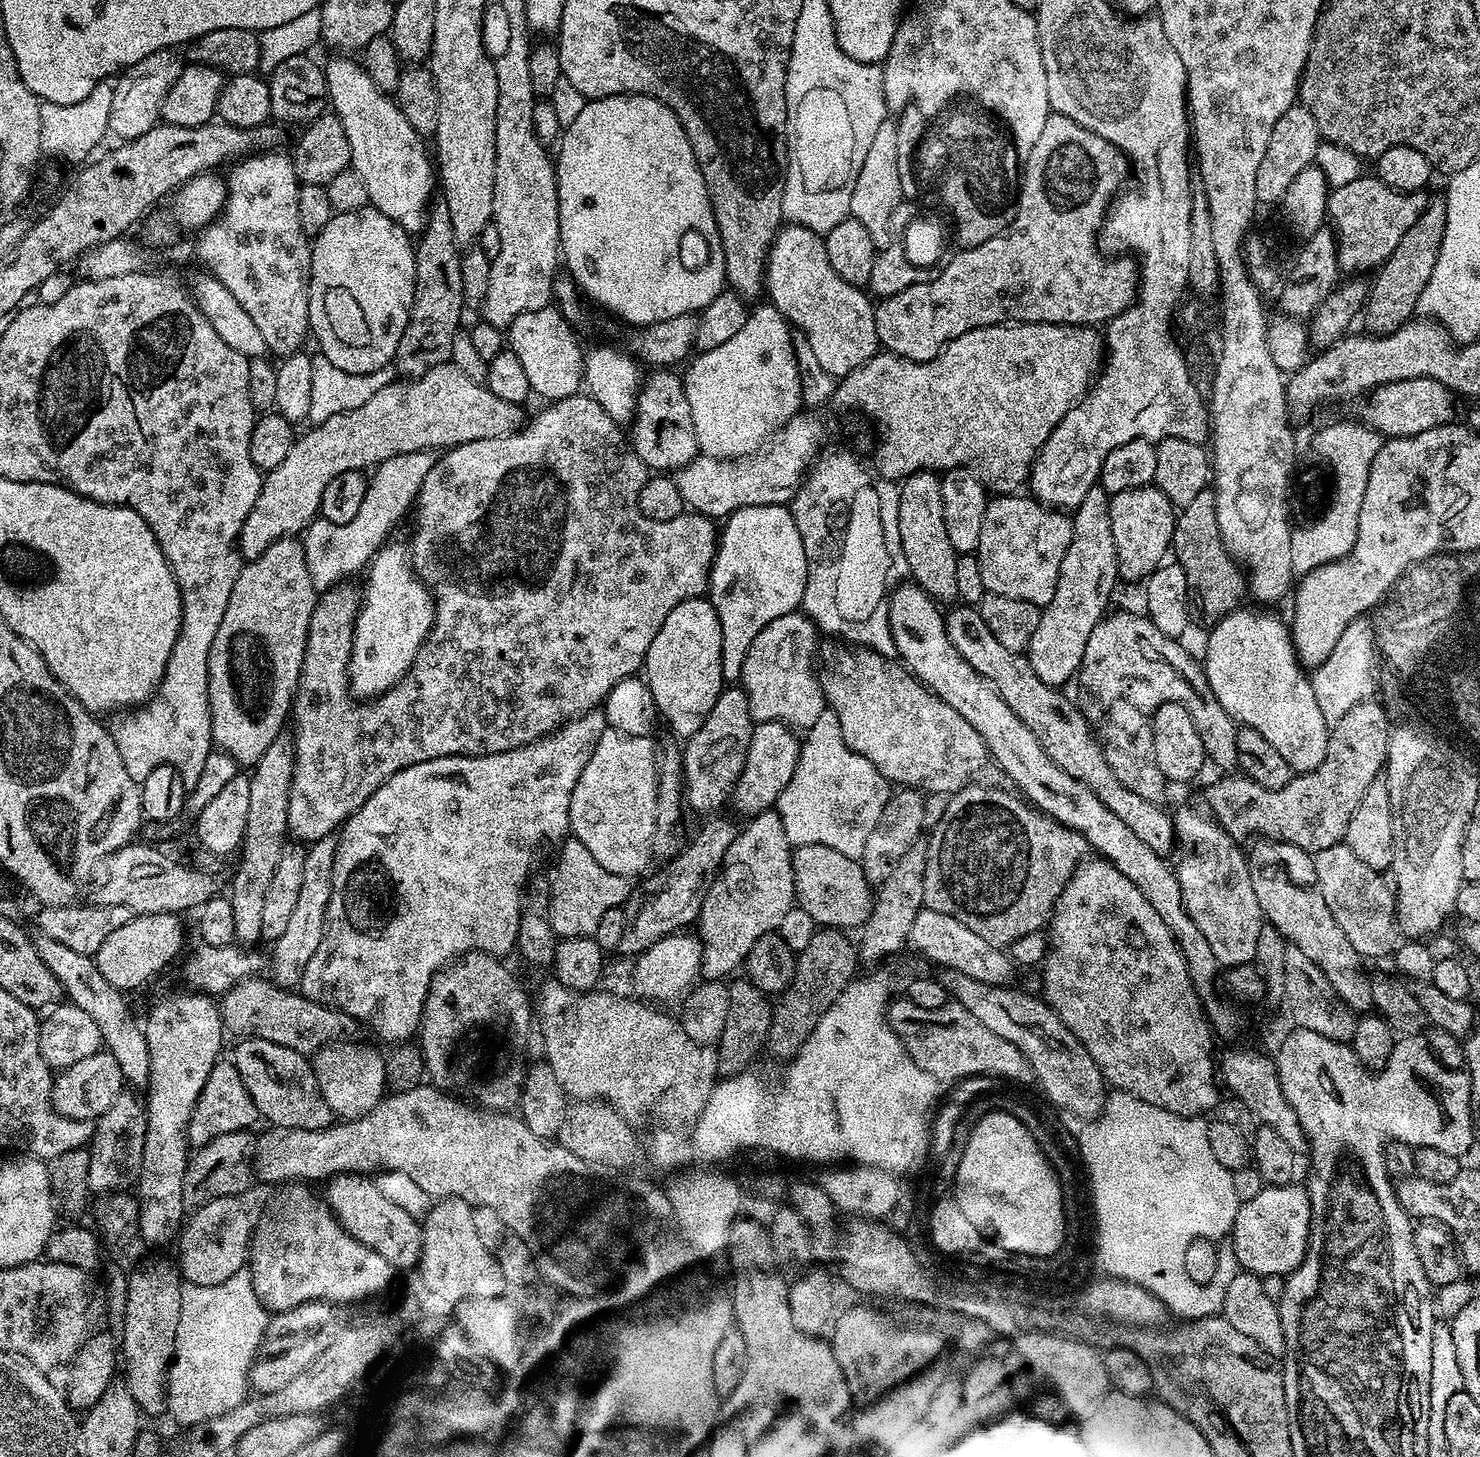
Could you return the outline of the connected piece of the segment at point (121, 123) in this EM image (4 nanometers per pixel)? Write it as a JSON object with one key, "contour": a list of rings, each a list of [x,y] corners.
{"contour":[[[163,48],[146,58],[142,58],[134,66],[125,68],[115,77],[112,84],[114,99],[110,102],[110,122],[108,131],[117,141],[133,140],[142,138],[146,130],[156,127],[161,119],[160,107],[174,82],[182,74],[185,66],[183,59],[176,57],[175,51]]]}

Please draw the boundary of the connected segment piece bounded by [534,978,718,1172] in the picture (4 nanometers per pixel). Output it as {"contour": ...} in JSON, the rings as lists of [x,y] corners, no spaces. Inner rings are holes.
{"contour":[[[549,978],[540,988],[540,1001],[537,999],[534,1004],[535,1011],[538,1013],[538,1028],[540,1024],[540,1036],[544,1039],[543,1059],[554,1070],[554,1075],[558,1077],[558,1082],[562,1082],[562,1090],[569,1098],[576,1102],[585,1100],[603,1100],[606,1104],[613,1104],[616,1112],[622,1114],[622,1118],[633,1128],[642,1130],[648,1135],[646,1140],[646,1156],[652,1159],[652,1164],[656,1168],[661,1168],[664,1172],[672,1172],[685,1159],[686,1161],[692,1154],[692,1135],[698,1126],[698,1120],[702,1118],[702,1112],[706,1110],[706,1102],[710,1102],[712,1088],[718,1083],[718,1073],[716,1070],[716,1050],[715,1047],[705,1046],[694,1042],[690,1034],[680,1024],[675,1015],[667,1016],[664,1012],[655,1012],[655,1007],[641,1002],[639,999],[628,996],[615,996],[612,992],[600,992],[593,990],[590,992],[576,992],[567,985],[561,984],[555,978]]]}

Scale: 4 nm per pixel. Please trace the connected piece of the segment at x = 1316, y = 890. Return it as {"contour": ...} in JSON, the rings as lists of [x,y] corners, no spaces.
{"contour":[[[1260,838],[1253,844],[1256,845],[1253,846],[1252,852],[1250,848],[1247,853],[1248,869],[1250,878],[1254,882],[1254,894],[1258,894],[1258,906],[1263,919],[1280,928],[1285,939],[1291,942],[1297,951],[1306,954],[1313,960],[1316,967],[1322,970],[1322,974],[1326,974],[1330,986],[1334,986],[1334,990],[1340,995],[1347,1008],[1352,1009],[1356,1014],[1371,1013],[1374,1008],[1372,980],[1368,977],[1367,970],[1364,969],[1365,961],[1360,952],[1354,948],[1354,942],[1350,942],[1350,938],[1346,936],[1346,930],[1342,930],[1342,926],[1338,924],[1338,918],[1334,918],[1326,902],[1324,891],[1318,882],[1318,870],[1313,853],[1293,844],[1287,844],[1285,840]]]}

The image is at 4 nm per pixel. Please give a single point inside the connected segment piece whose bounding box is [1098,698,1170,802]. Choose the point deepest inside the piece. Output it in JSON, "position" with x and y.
{"position":[1128,740]}

